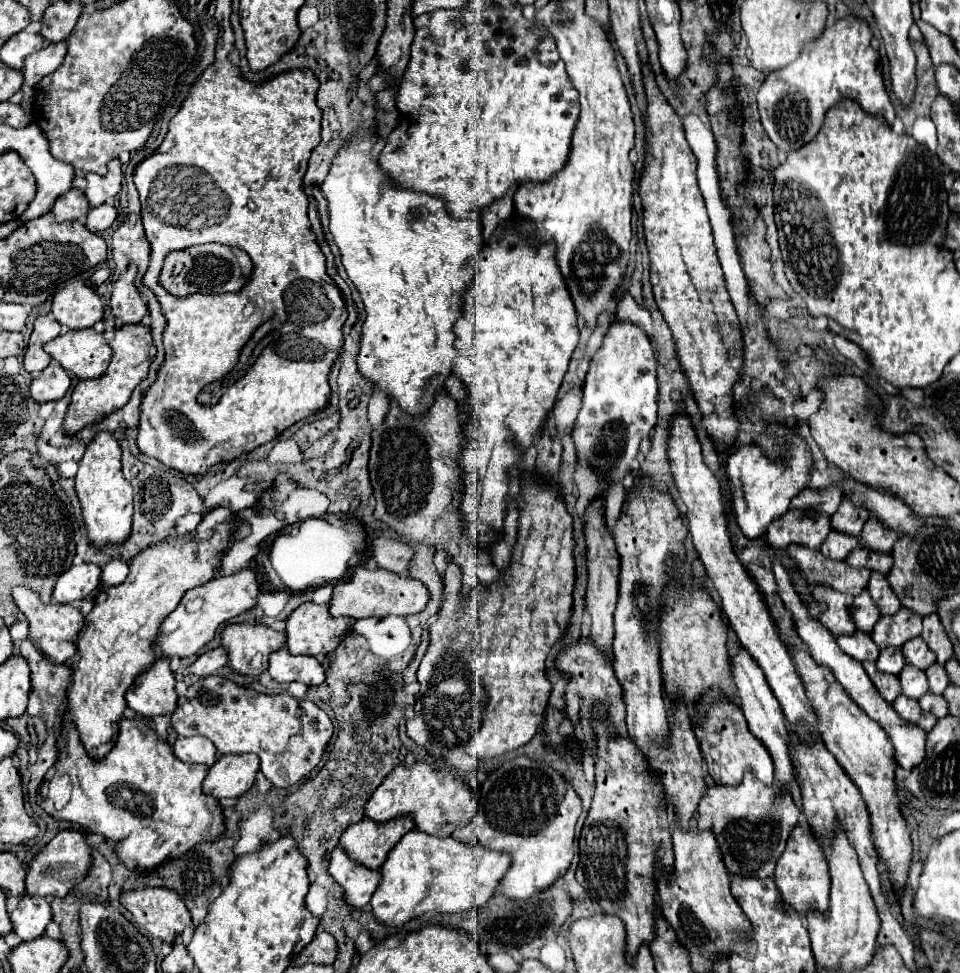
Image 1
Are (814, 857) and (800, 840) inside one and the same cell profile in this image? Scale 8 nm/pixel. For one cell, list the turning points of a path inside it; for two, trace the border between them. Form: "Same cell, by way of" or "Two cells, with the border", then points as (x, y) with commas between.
Same cell, by way of (805, 850)

